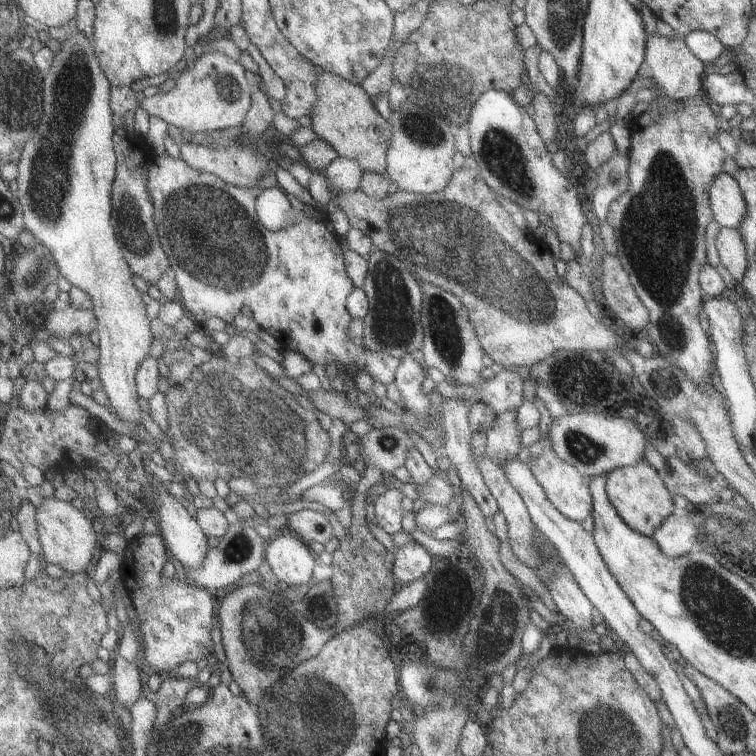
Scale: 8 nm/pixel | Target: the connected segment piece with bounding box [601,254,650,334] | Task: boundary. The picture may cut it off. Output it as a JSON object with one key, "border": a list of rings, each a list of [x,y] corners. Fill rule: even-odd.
{"border":[[[607,254],[602,262],[602,292],[613,316],[636,333],[643,334],[650,316],[638,299],[628,274],[616,256]]]}

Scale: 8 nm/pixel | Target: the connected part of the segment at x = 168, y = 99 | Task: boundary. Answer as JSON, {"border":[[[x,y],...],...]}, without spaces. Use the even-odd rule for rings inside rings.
{"border":[[[224,52],[204,53],[184,65],[176,86],[170,92],[147,92],[138,100],[138,107],[169,125],[193,132],[236,129],[244,126],[250,110],[253,110],[254,82],[249,74],[242,62]]]}

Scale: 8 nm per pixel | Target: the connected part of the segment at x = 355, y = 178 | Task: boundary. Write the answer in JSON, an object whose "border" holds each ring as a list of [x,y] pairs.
{"border":[[[340,156],[326,168],[325,174],[332,182],[333,195],[338,196],[340,192],[356,192],[362,187],[362,180],[366,171],[358,162]]]}

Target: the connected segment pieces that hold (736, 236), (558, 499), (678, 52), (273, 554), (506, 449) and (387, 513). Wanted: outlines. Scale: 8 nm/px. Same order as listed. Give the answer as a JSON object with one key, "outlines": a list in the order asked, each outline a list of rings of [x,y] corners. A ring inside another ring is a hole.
{"outlines":[[[[720,228],[716,236],[716,247],[720,255],[720,266],[723,266],[734,278],[734,283],[740,282],[748,268],[748,254],[742,234],[737,228]]],[[[552,448],[544,449],[541,454],[534,457],[524,457],[524,459],[529,466],[530,472],[532,472],[532,476],[536,478],[536,482],[540,484],[542,492],[544,492],[546,498],[548,498],[548,502],[550,502],[564,518],[581,524],[592,514],[593,499],[589,488],[590,477],[583,476],[572,464],[560,460]]],[[[658,33],[649,36],[645,64],[650,68],[651,76],[658,84],[660,92],[667,98],[678,101],[702,95],[702,80],[706,66],[690,52],[690,48],[684,42],[684,37],[676,35],[673,39],[669,39]]],[[[296,532],[276,533],[266,550],[266,558],[278,579],[288,586],[306,584],[314,578],[315,552]]],[[[516,410],[497,414],[494,426],[487,432],[485,456],[494,463],[500,464],[500,460],[514,460],[524,455],[520,442],[522,430],[516,424],[516,416]]],[[[392,489],[384,492],[375,503],[377,525],[390,535],[404,531],[402,520],[405,514],[403,506],[405,497],[402,490]]]]}

